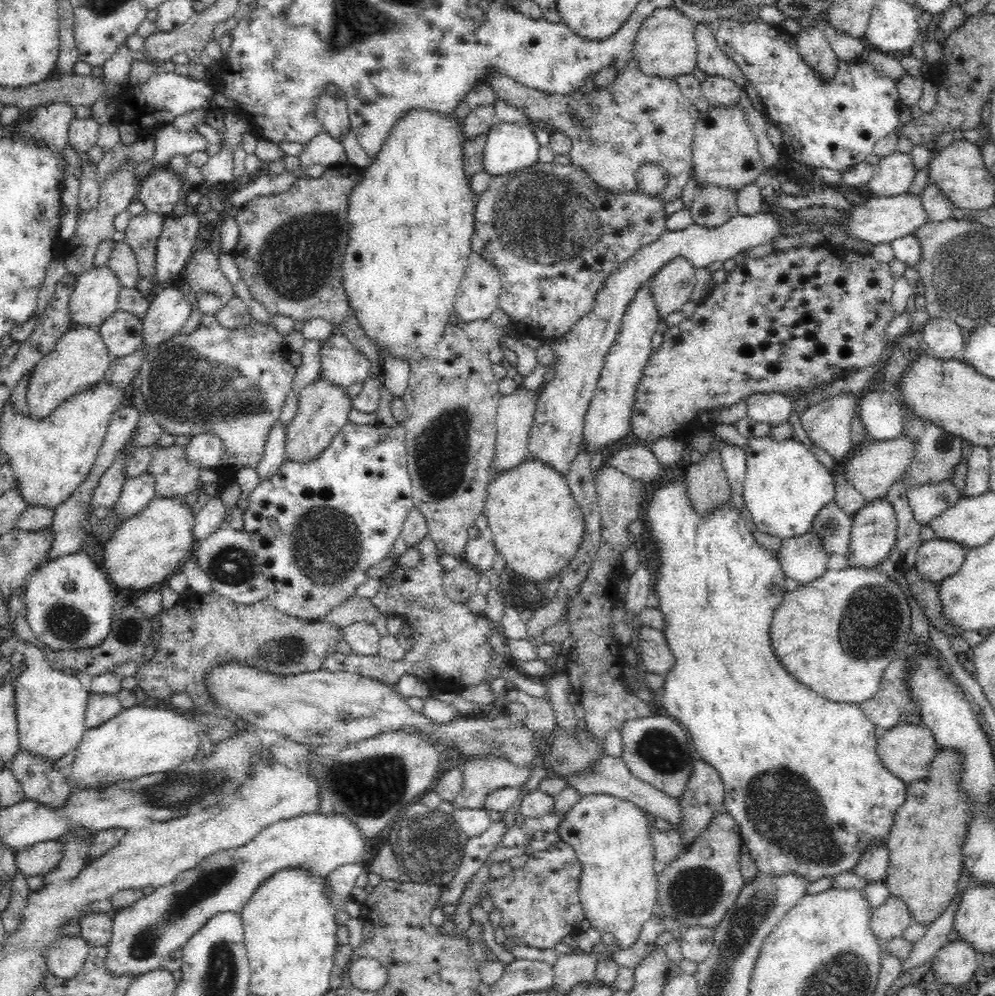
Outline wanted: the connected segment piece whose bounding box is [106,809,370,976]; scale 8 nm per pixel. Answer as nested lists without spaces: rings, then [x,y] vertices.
[[[318,811],[300,814],[296,818],[280,820],[262,830],[252,842],[241,848],[229,849],[212,854],[205,862],[193,870],[180,874],[175,882],[156,889],[148,896],[143,896],[128,908],[112,912],[112,939],[107,945],[109,956],[106,967],[116,974],[134,973],[134,976],[160,968],[160,963],[170,952],[180,949],[213,914],[222,911],[239,913],[250,900],[262,881],[272,874],[286,868],[309,868],[317,876],[328,877],[334,870],[345,865],[365,865],[370,856],[367,837],[361,829],[344,814],[325,814]]]

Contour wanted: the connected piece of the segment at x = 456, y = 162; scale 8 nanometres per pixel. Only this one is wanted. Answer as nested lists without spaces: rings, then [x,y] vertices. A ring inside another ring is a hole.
[[[412,107],[406,111],[395,126],[389,130],[384,144],[380,147],[374,160],[363,167],[363,173],[360,182],[352,189],[348,199],[347,223],[348,223],[348,244],[345,248],[344,260],[342,262],[342,281],[344,281],[344,290],[348,295],[351,311],[356,315],[362,328],[366,330],[375,344],[379,347],[380,352],[384,348],[397,358],[410,360],[411,363],[430,355],[435,351],[438,341],[444,336],[444,330],[450,314],[454,311],[454,302],[460,282],[464,278],[465,270],[468,268],[469,254],[471,253],[470,238],[474,236],[476,226],[474,214],[476,210],[477,197],[470,187],[470,176],[466,174],[464,168],[464,131],[462,130],[463,120],[456,110],[451,113],[440,113],[440,111],[424,109],[424,107]]]

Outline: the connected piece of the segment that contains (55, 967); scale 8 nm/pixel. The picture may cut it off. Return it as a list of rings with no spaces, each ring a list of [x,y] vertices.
[[[81,936],[61,937],[48,950],[48,972],[63,979],[74,978],[84,968],[91,948]]]

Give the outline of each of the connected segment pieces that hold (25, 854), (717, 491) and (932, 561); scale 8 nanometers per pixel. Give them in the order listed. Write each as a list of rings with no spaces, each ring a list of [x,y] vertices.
[[[57,840],[38,842],[30,848],[16,851],[15,862],[17,863],[17,869],[26,877],[46,876],[58,867],[64,852],[64,844]]]
[[[712,445],[699,462],[688,467],[686,483],[690,501],[702,513],[731,500],[731,486],[718,445]]]
[[[948,539],[923,541],[915,559],[916,569],[936,583],[954,574],[964,564],[968,548]]]

